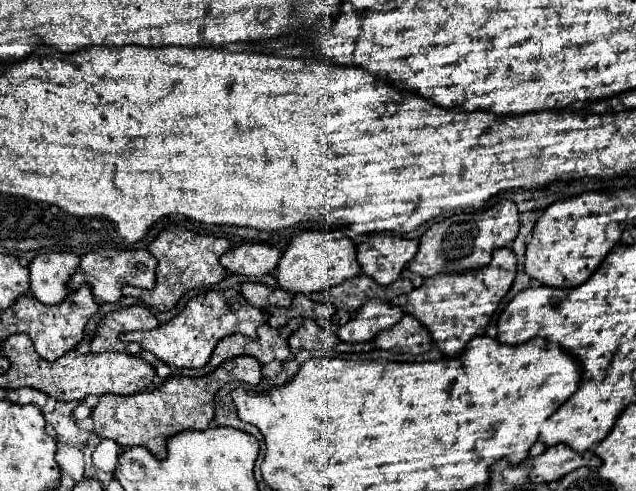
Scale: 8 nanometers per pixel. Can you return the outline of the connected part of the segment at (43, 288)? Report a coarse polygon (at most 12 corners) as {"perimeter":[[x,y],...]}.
{"perimeter":[[46,252],[30,262],[30,292],[58,304],[76,254]]}

